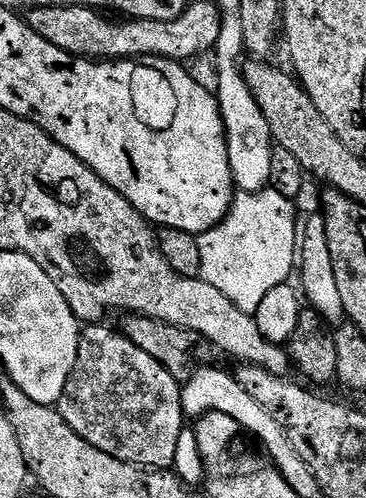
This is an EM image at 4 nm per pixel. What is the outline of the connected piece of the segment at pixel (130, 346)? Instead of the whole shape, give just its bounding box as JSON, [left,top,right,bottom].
[57,324,185,470]

